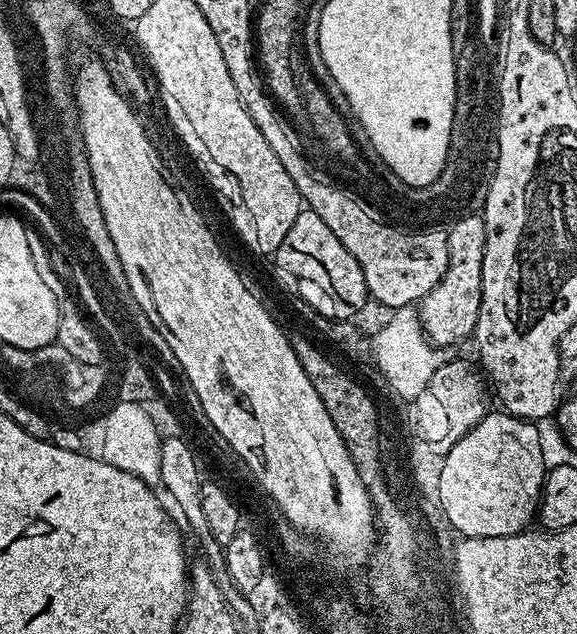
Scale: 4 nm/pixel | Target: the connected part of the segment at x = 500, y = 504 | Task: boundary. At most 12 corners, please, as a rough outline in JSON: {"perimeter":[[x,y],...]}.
{"perimeter":[[489,411],[443,454],[460,537],[525,532],[544,487],[535,424]]}

